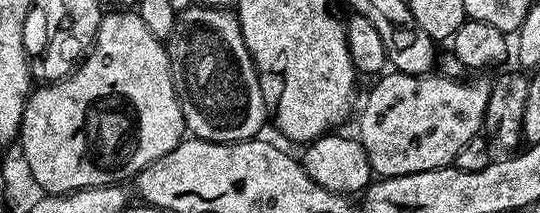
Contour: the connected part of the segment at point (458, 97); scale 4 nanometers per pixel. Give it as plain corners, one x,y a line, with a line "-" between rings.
384,73
375,80
372,92
360,111
360,132
358,138
370,157
370,165
377,176
389,179
410,173
426,173
430,169
450,167
455,164
458,149
466,145
484,127
484,114
490,99
492,84
488,79
472,79
469,83
459,83
444,75
401,75

